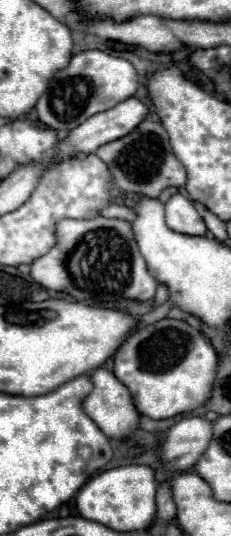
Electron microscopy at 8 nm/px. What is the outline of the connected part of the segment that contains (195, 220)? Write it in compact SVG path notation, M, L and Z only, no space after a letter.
M176 193L174 197L168 199L164 209L166 209L166 225L172 231L184 233L184 235L192 235L192 237L206 235L204 219L196 211L194 201L190 201L186 195Z

